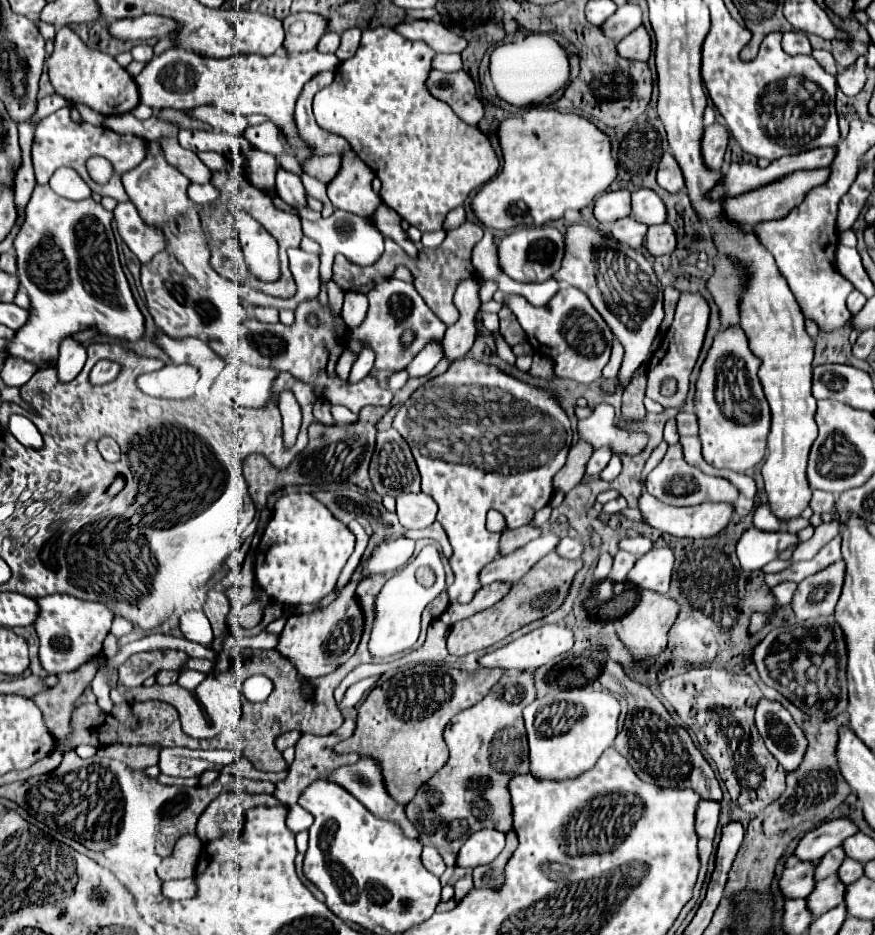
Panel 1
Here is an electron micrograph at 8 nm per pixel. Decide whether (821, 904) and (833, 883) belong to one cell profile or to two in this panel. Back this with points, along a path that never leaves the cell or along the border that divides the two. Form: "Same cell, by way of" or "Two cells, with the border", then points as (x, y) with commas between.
Same cell, by way of (825, 894)

